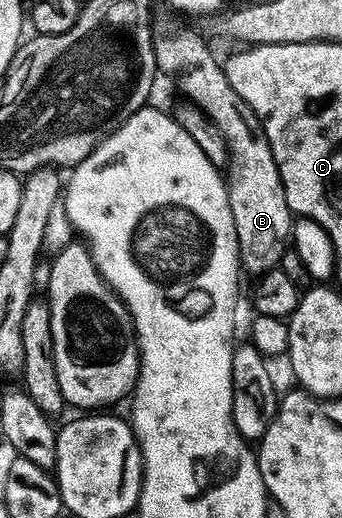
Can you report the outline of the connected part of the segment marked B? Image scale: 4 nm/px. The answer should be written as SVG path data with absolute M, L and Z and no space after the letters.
M181 32L178 36L158 35L153 41L155 62L162 73L170 72L177 76L182 92L190 96L192 105L204 112L206 119L219 128L226 140L229 150L229 205L235 221L241 264L246 273L258 276L280 263L292 237L293 215L287 206L279 166L275 166L275 154L271 154L261 120L255 110L251 110L251 106L247 106L247 102L235 94L231 82L227 82L222 61L213 57L208 44L210 41L201 36L193 32Z

